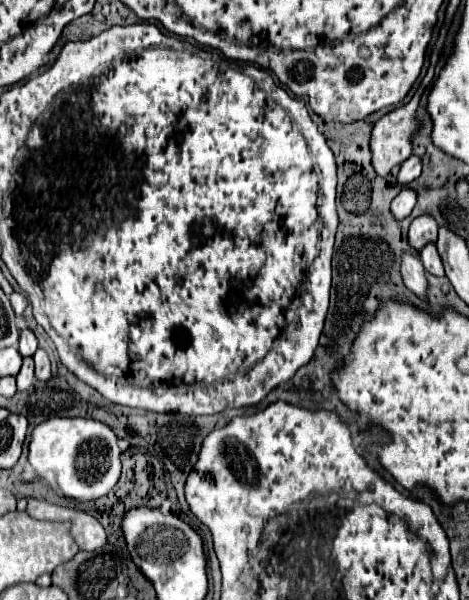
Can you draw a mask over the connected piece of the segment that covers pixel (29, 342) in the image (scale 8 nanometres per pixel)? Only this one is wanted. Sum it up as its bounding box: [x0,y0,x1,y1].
[19,328,37,356]

